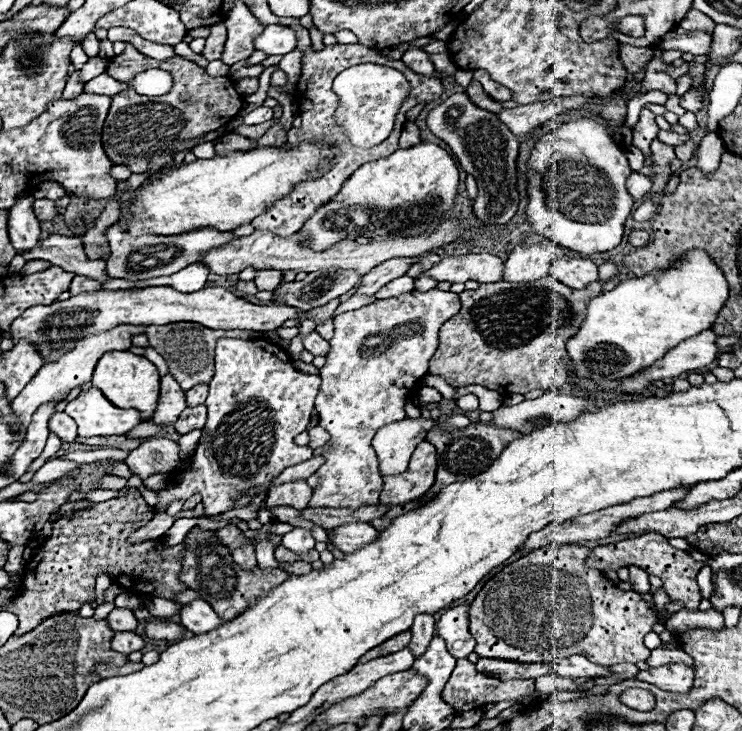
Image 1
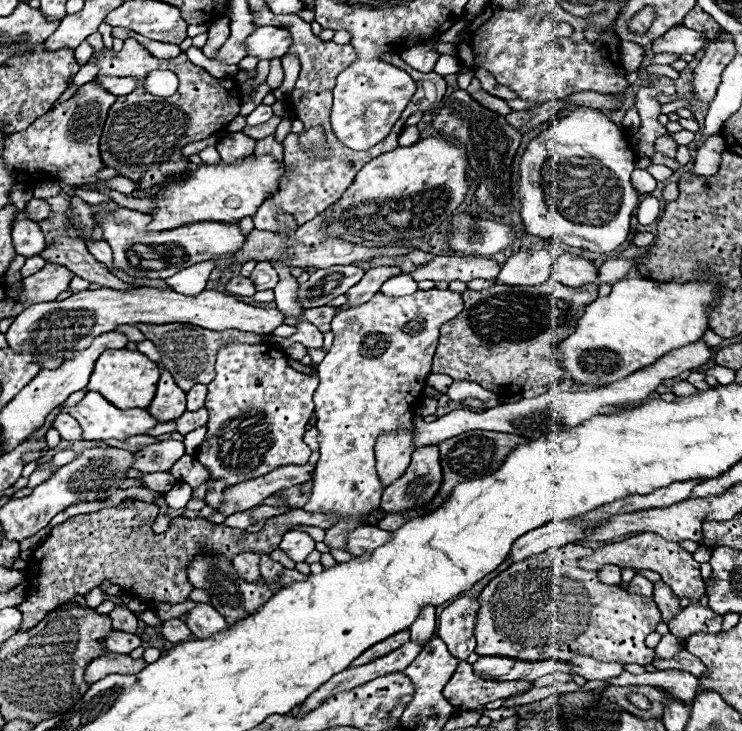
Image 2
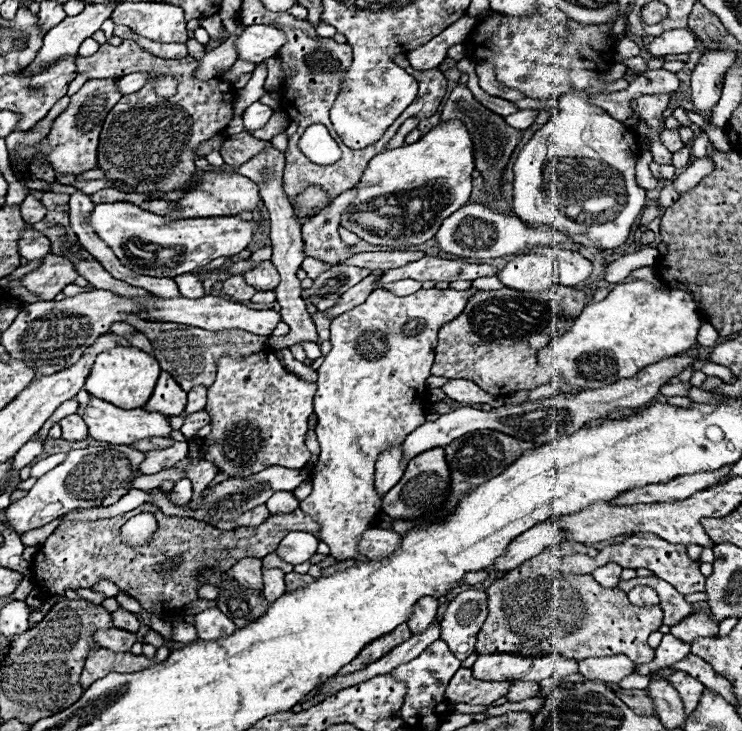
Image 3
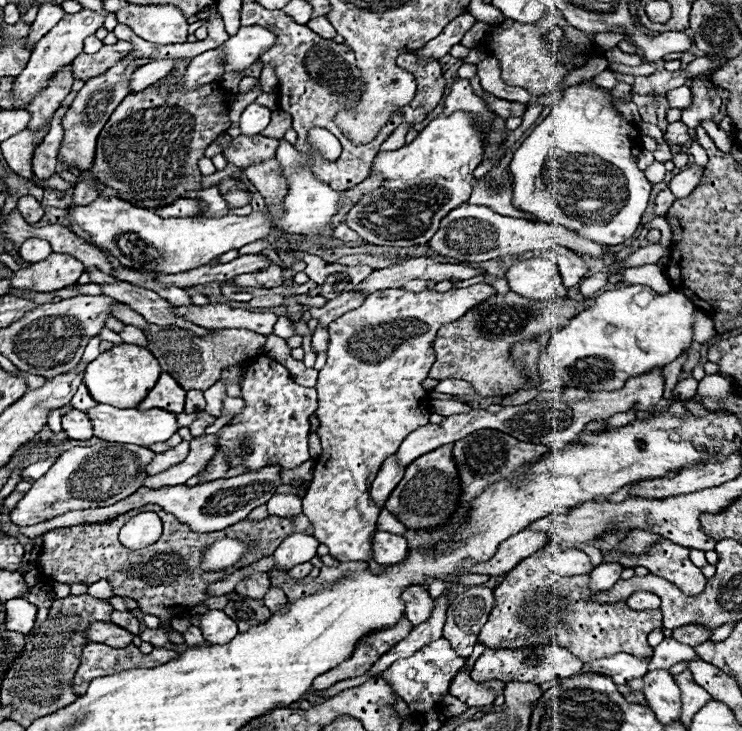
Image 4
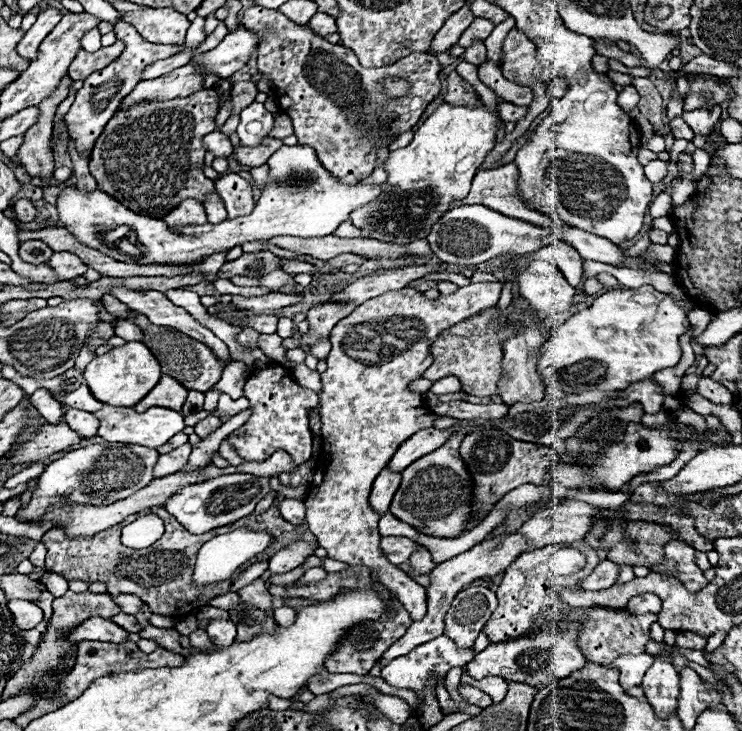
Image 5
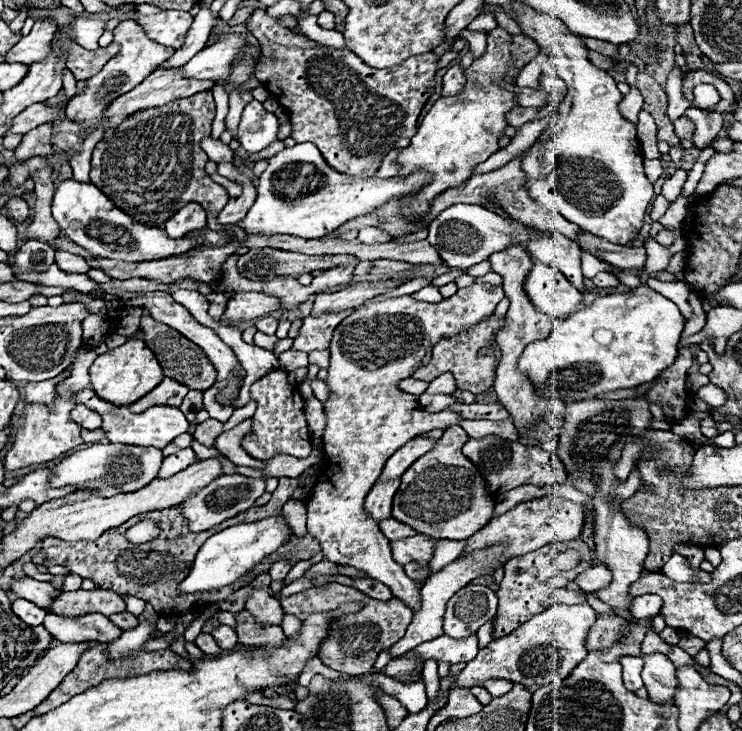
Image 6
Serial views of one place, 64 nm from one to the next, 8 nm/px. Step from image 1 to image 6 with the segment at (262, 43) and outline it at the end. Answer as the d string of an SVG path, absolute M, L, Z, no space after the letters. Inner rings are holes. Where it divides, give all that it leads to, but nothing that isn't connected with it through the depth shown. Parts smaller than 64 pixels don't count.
M226 34L216 44L202 48L190 62L180 66L180 70L188 80L224 78L224 74L228 74L228 66L238 60L242 46L246 46L246 36Z

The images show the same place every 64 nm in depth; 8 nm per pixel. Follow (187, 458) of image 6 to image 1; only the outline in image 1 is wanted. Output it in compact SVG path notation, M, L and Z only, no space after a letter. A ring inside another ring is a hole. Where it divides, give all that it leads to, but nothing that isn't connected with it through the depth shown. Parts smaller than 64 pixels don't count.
M150 438L126 458L128 468L146 480L150 474L172 472L180 460L180 446L168 438Z

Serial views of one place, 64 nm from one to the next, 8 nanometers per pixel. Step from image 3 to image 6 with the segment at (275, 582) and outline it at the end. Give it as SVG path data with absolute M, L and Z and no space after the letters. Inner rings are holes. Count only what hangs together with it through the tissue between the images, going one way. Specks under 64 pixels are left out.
M286 614L284 616L284 620L282 620L282 630L284 630L284 634L286 636L290 636L290 638L294 638L294 636L298 636L300 634L300 620L298 618L294 618L294 616L290 616L290 614Z

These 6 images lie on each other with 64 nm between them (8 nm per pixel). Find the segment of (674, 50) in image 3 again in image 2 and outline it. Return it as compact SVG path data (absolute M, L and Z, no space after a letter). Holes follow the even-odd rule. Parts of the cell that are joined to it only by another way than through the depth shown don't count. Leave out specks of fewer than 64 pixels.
M676 26L668 30L664 36L652 42L654 54L696 54L706 48L706 40L700 32L686 30L686 26Z

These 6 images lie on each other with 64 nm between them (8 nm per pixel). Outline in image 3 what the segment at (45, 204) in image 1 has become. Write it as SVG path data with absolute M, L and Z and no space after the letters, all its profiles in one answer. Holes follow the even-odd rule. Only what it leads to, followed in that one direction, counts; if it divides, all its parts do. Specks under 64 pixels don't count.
M26 196L24 202L20 204L20 210L22 210L22 218L28 222L28 224L36 224L40 222L44 216L46 216L46 208L42 206L40 200L36 200L34 196Z

